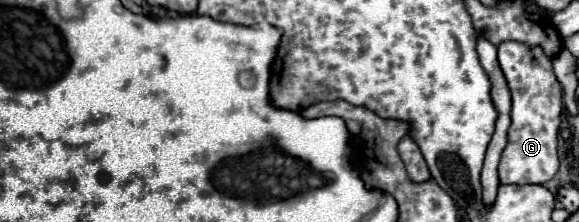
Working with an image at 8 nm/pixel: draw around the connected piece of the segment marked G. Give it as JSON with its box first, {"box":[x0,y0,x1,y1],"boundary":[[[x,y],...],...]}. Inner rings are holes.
{"box":[498,42,562,184],"boundary":[[[502,42],[498,62],[512,92],[512,124],[508,144],[498,164],[500,184],[546,184],[558,172],[558,130],[562,122],[562,86],[552,70],[552,60],[540,46]]]}

